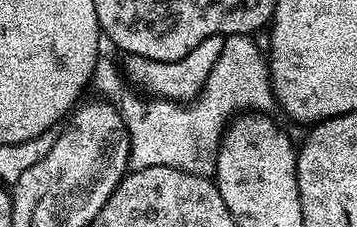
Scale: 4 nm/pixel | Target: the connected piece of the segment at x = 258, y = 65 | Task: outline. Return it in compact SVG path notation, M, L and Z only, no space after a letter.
M228 35L223 41L220 57L212 66L207 83L194 99L189 102L174 102L170 99L147 98L145 94L128 86L119 64L114 64L106 57L99 58L94 66L93 90L98 90L103 100L115 104L126 126L130 138L130 167L135 171L164 165L172 169L187 171L193 175L209 176L214 170L214 160L222 132L226 130L231 119L239 113L270 113L275 110L274 86L270 84L270 65L267 56L254 44L249 35Z

